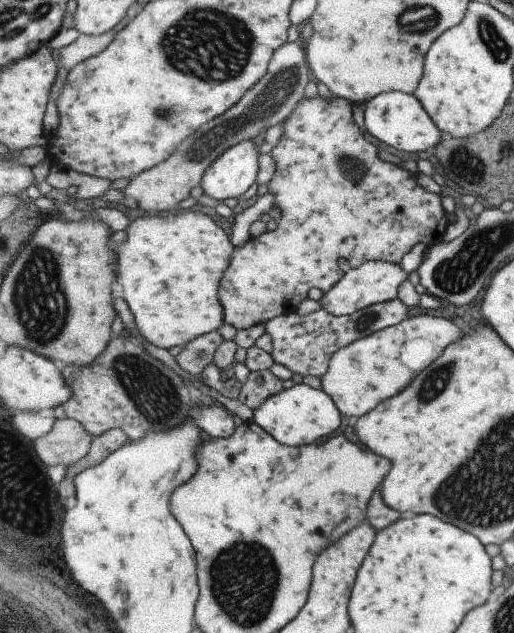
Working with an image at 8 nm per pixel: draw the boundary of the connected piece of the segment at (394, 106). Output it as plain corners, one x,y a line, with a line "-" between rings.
386,92
366,103
365,125
368,132
392,148
410,153
422,153
438,147
446,134
438,127
425,104
416,94

